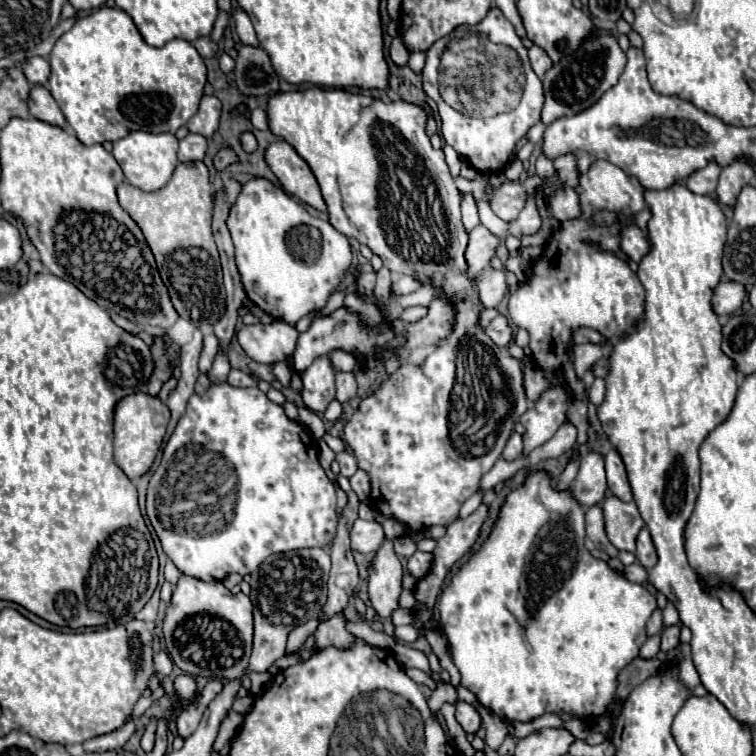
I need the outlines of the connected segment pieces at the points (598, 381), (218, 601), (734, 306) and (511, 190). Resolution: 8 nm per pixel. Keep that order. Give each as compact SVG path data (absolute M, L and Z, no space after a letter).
M595 377L591 389L589 389L589 401L593 405L601 405L603 403L603 393L605 393L605 379Z
M183 575L167 607L163 635L173 663L189 675L207 679L247 679L255 693L267 685L257 683L257 673L247 673L247 657L251 657L253 641L253 605L243 593L233 595L221 581L205 583Z
M721 279L713 293L713 301L711 301L713 311L717 315L731 315L743 305L743 299L745 299L745 287L741 283Z
M533 175L527 177L523 183L503 183L495 197L491 197L491 209L493 213L503 221L515 221L525 205L525 195L537 193L543 189L543 179Z

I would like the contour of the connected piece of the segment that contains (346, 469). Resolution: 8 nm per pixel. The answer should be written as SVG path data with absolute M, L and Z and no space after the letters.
M349 451L339 453L339 455L337 455L337 463L339 463L339 467L341 467L341 475L345 475L345 477L353 477L355 471L359 469L355 457L353 457Z

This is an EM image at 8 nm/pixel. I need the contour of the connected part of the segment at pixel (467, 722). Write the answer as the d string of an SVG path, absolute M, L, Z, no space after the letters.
M459 701L455 709L457 709L457 711L455 711L455 719L457 719L457 723L463 727L463 731L475 735L475 733L479 731L479 727L481 727L481 717L479 717L479 713L477 713L469 703L465 703L465 701Z

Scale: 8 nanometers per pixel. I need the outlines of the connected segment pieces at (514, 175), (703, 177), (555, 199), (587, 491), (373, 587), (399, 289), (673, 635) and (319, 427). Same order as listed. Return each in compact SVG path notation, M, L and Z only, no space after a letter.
M515 158L514 162L510 162L507 167L505 167L506 179L509 181L517 180L523 170L524 168L522 162L519 159Z
M709 163L707 167L703 167L703 169L695 171L693 175L689 175L687 189L697 193L697 195L713 195L719 173L721 173L721 167L717 163Z
M563 185L551 195L551 209L555 219L571 219L581 215L579 197L572 187Z
M587 453L581 459L581 467L575 477L575 483L571 485L571 491L583 507L599 505L605 499L607 477L601 453Z
M385 539L369 569L369 599L379 617L391 617L399 609L401 597L401 563L393 551L393 543Z
M397 275L397 277L393 277L393 283L391 283L391 291L397 295L413 293L419 287L421 287L421 283L415 281L415 277L407 277L407 275Z
M675 625L675 627L669 627L669 629L663 629L663 633L661 633L661 651L673 651L673 649L677 649L679 645L681 645L681 641L679 641L679 627Z
M301 407L301 409L299 409L299 423L301 423L315 439L323 439L323 435L327 433L327 431L325 431L325 425L323 425L323 419L321 419L317 413L309 411L307 407Z

